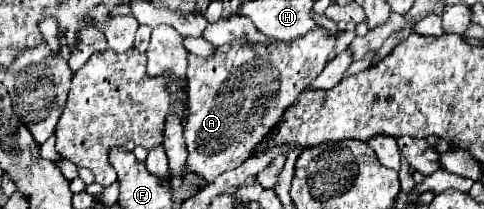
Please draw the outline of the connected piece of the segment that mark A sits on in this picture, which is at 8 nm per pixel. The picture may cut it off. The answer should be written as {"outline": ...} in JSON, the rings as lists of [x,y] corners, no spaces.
{"outline":[[[317,28],[289,44],[281,42],[273,46],[241,46],[241,42],[233,42],[233,46],[217,48],[211,58],[199,58],[191,54],[187,70],[189,116],[185,120],[189,172],[205,178],[207,182],[213,182],[223,172],[241,166],[251,156],[251,150],[279,122],[285,108],[323,72],[333,46],[335,38],[327,36],[321,28]]]}

